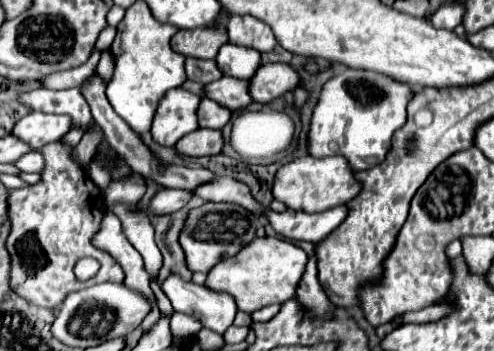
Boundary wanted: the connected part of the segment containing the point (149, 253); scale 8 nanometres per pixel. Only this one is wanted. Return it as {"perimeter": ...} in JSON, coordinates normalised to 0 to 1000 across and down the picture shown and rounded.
{"perimeter":[[[239,581],[239,587],[227,587],[223,598],[247,627],[247,650],[251,650],[259,689],[291,735],[296,775],[304,781],[304,798],[320,798],[320,781],[324,781],[324,764],[328,764],[328,724],[324,724],[324,707],[312,689],[312,650],[300,632],[300,621],[291,610],[271,604],[275,587]]]}

